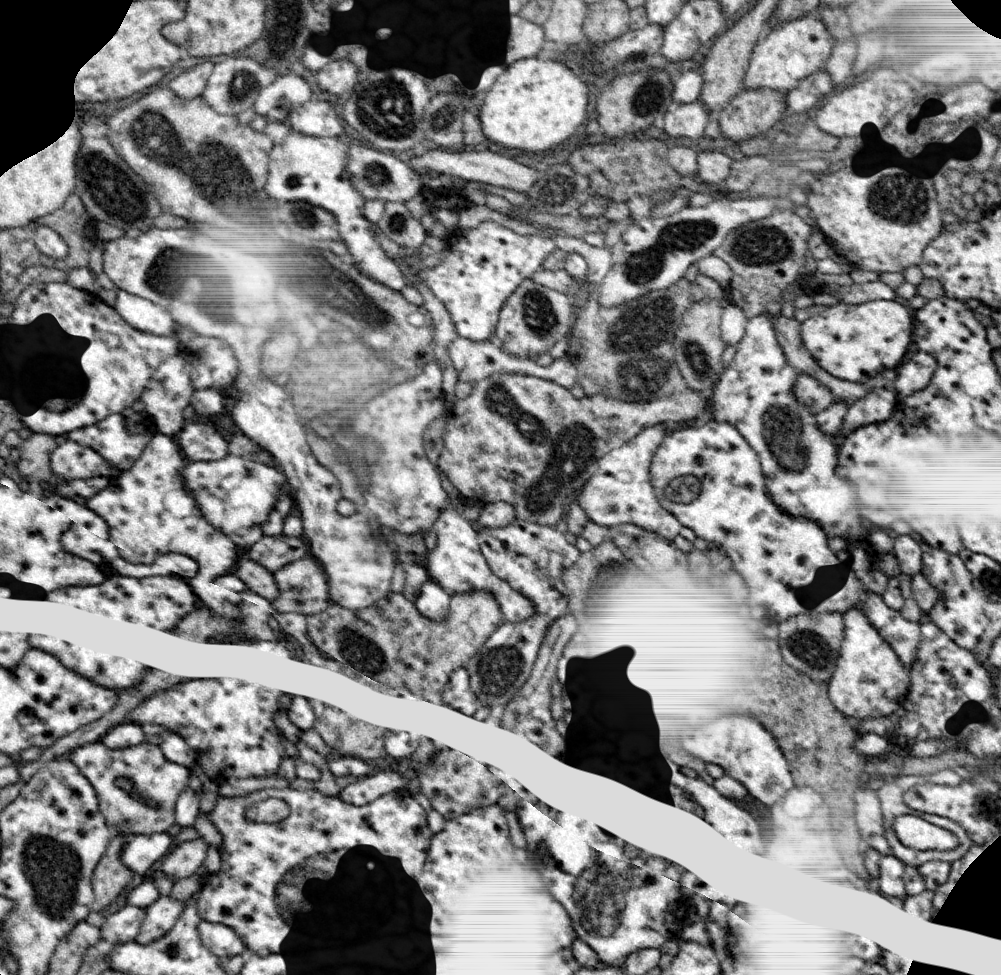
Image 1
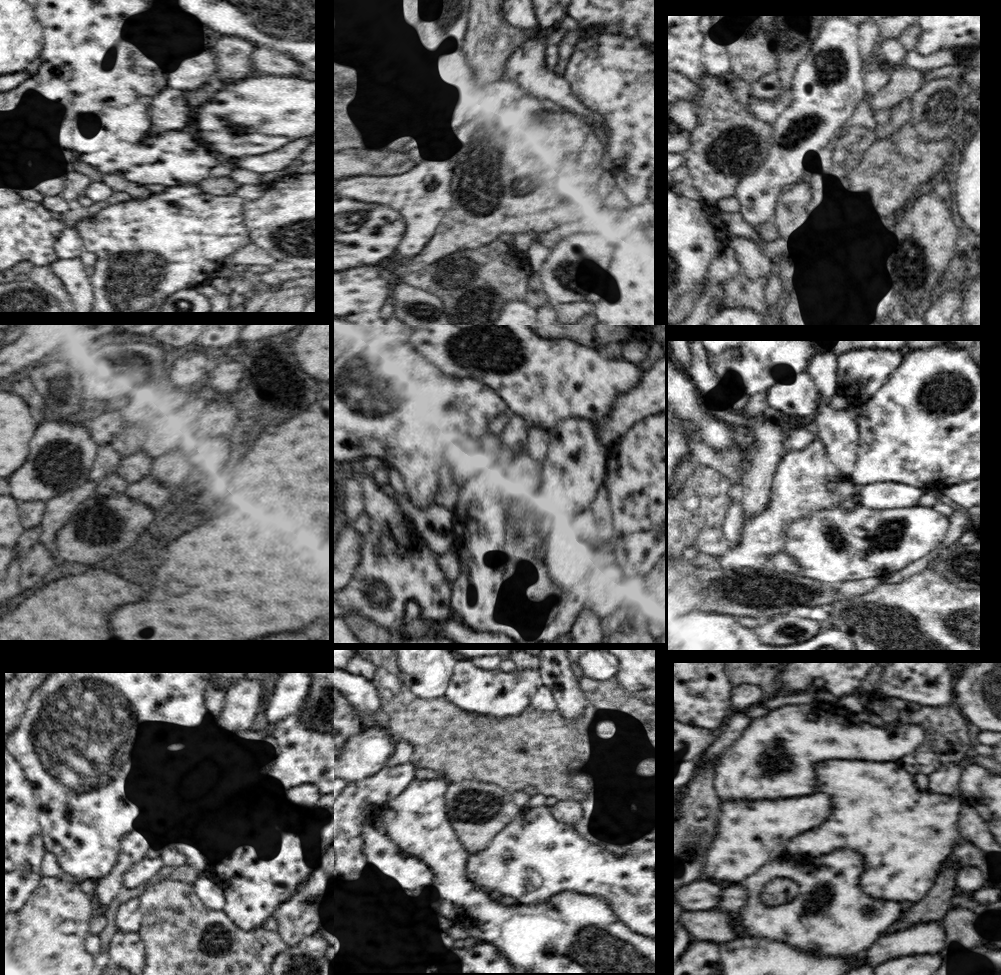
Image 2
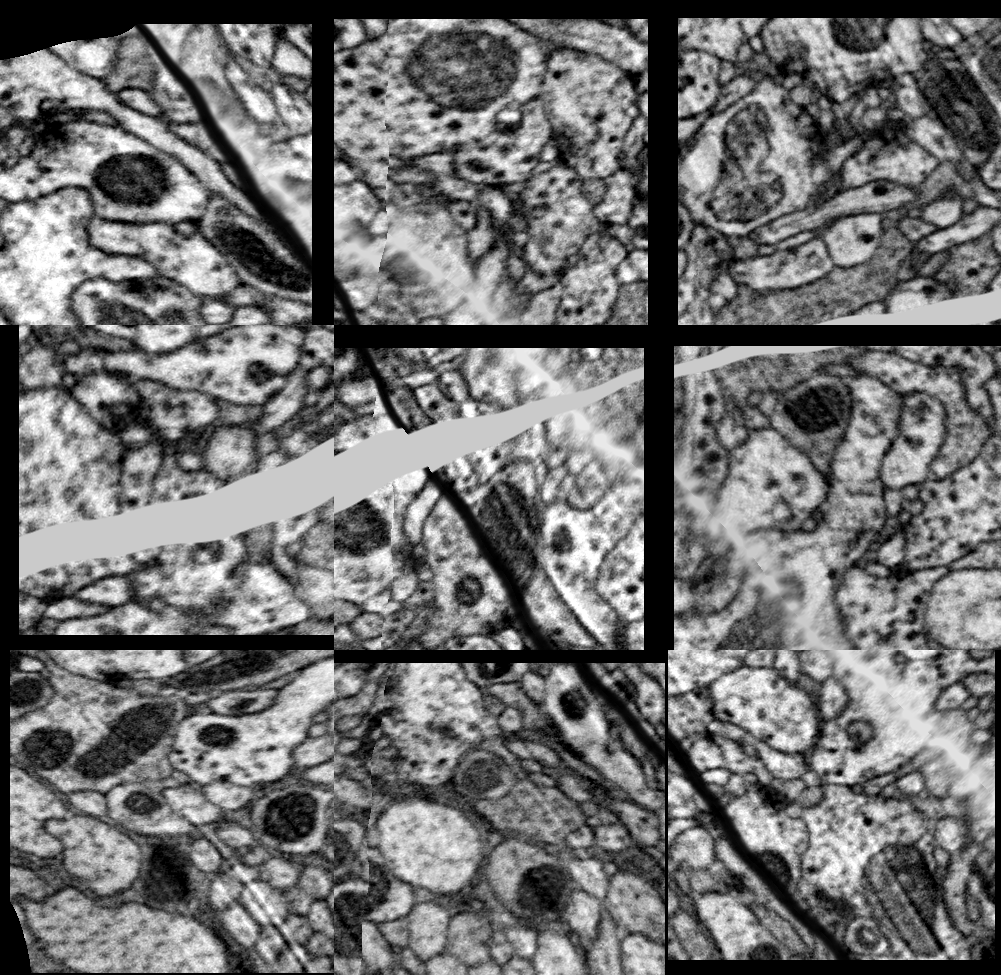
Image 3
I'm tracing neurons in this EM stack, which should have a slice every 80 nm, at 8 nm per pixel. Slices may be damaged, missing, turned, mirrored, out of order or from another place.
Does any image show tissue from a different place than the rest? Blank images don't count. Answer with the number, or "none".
none

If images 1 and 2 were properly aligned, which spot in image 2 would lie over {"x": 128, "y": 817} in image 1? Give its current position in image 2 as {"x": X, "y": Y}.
{"x": 324, "y": 717}

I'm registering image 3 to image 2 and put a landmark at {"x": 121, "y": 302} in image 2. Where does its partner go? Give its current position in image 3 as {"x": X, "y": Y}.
{"x": 921, "y": 912}

